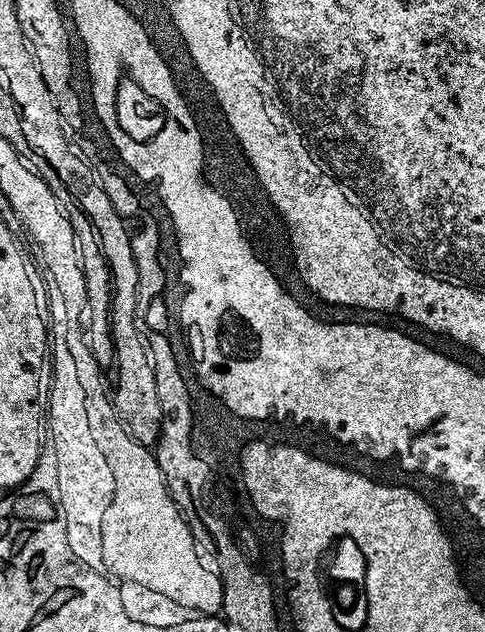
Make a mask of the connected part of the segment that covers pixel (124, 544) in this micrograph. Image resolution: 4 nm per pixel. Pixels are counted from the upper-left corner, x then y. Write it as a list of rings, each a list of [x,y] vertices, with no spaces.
[[[57,329],[51,333],[51,357],[57,363],[71,363],[72,376],[87,391],[89,426],[103,443],[114,475],[115,505],[104,520],[105,558],[117,573],[145,582],[153,589],[193,605],[202,615],[217,615],[223,609],[223,587],[212,568],[205,569],[193,542],[190,522],[172,503],[167,493],[154,450],[140,445],[117,419],[110,394],[101,378],[101,365],[85,342],[81,329]]]

